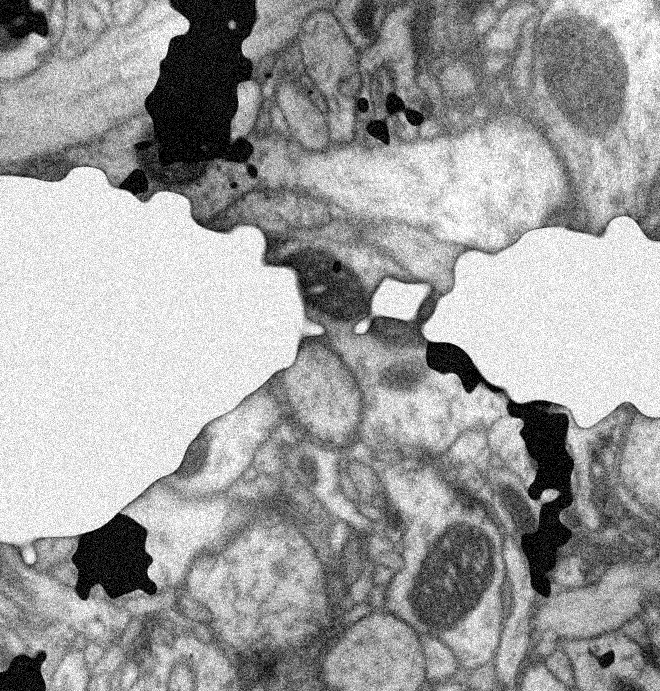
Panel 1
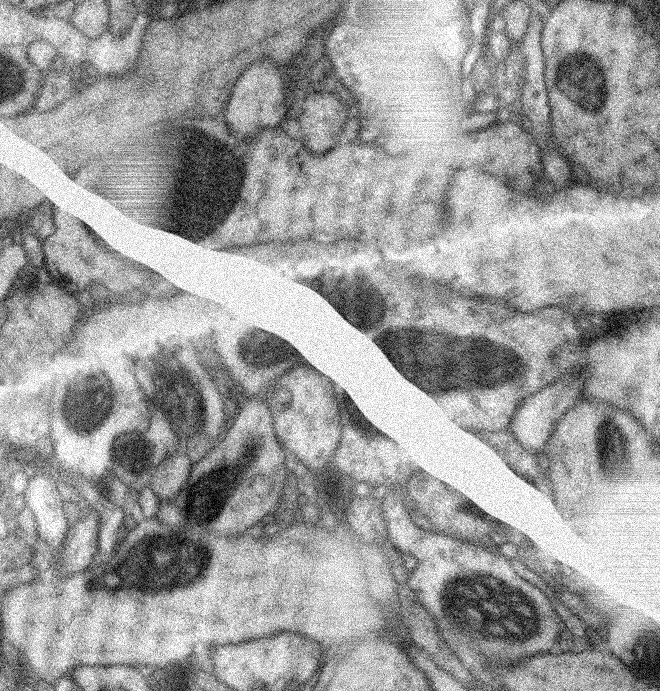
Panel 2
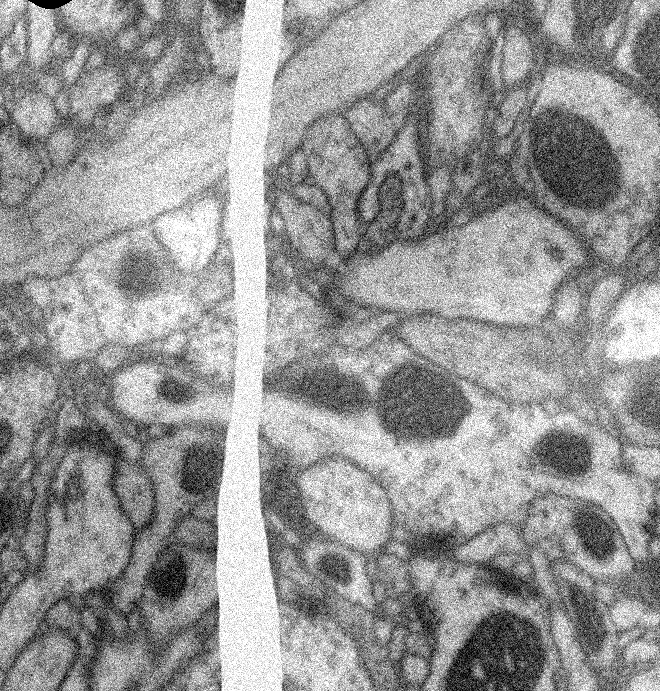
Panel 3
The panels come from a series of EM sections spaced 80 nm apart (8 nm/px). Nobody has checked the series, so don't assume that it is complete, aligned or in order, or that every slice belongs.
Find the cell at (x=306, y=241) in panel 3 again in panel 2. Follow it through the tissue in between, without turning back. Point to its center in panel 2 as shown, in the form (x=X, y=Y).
(x=323, y=119)

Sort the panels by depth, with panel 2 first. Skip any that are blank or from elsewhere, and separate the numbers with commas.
2, 1, 3

